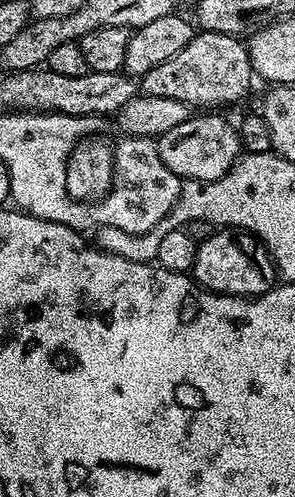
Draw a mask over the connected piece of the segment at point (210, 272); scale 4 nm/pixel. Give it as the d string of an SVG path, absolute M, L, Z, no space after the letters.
M215 230L211 238L197 245L191 275L208 292L218 292L221 296L262 296L274 287L278 279L273 260L264 244L251 232L244 230Z

